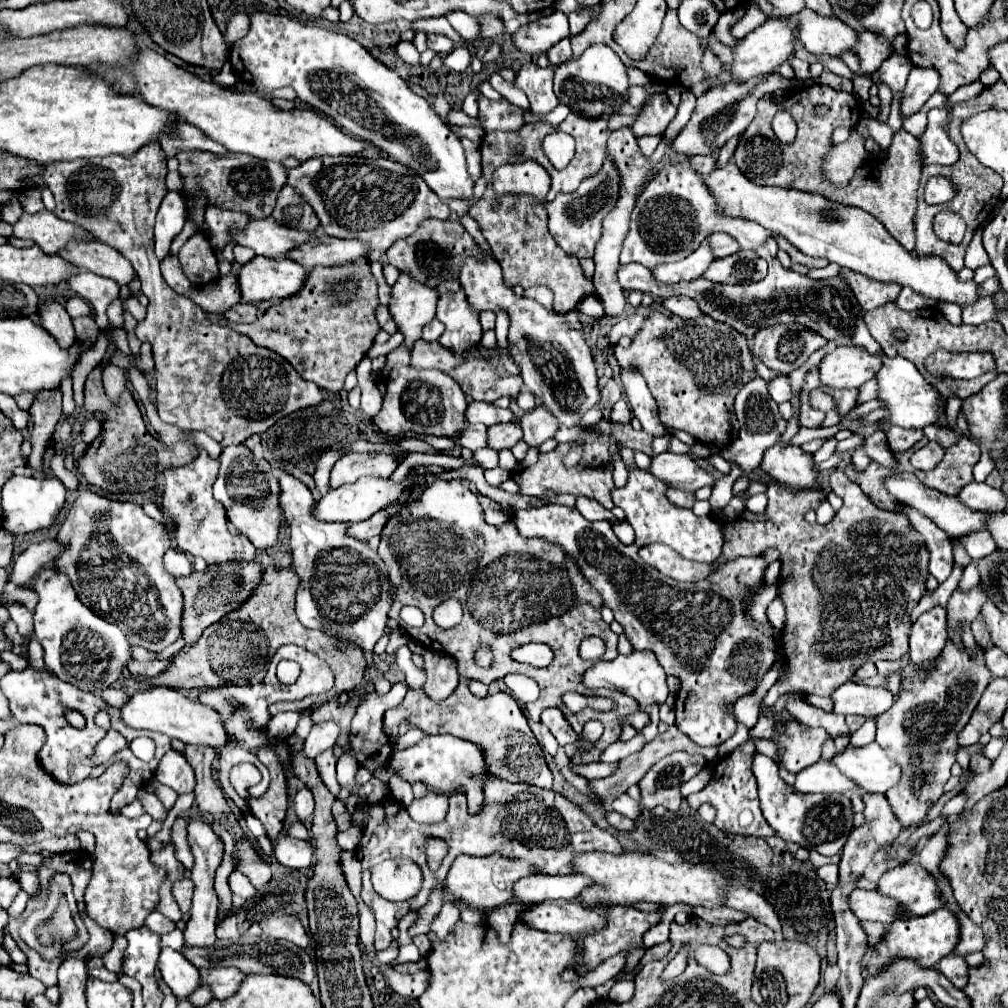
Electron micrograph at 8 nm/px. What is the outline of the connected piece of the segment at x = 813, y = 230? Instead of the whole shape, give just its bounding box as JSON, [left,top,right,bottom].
[702,163,978,307]

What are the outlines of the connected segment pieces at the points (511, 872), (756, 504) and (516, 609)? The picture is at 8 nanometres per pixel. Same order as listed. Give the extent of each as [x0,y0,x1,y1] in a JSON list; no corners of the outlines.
[[446,853,538,909],[744,493,768,513],[378,477,638,763]]

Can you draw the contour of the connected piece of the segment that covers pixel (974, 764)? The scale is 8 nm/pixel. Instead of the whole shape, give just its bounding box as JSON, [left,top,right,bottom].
[970,752,992,774]

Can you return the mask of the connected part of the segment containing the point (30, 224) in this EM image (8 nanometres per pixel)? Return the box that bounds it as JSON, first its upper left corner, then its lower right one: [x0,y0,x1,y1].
[12,211,92,255]

